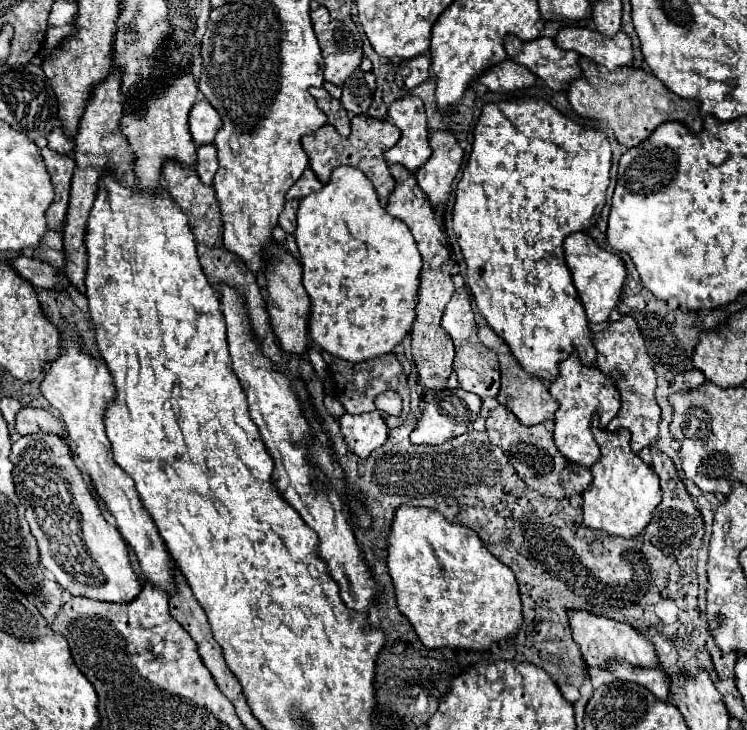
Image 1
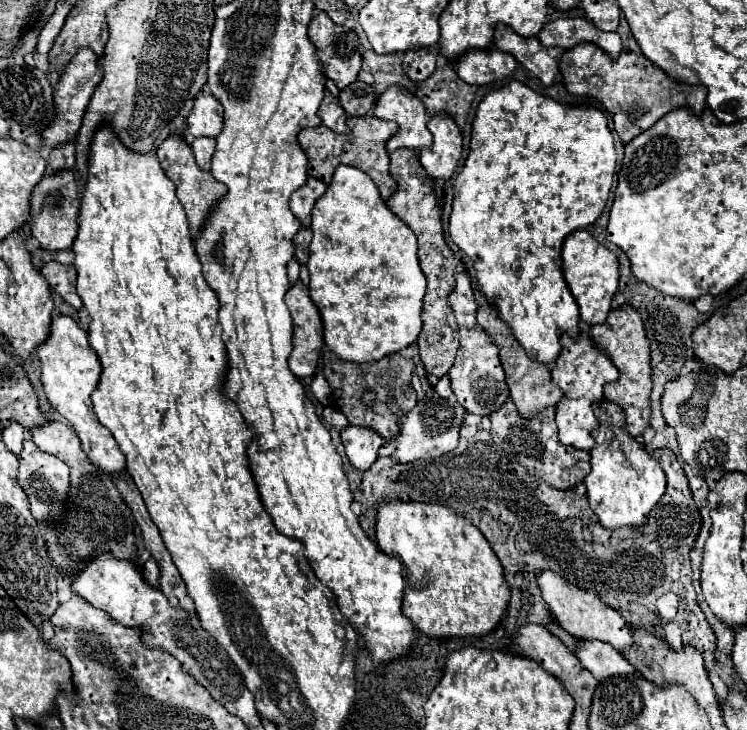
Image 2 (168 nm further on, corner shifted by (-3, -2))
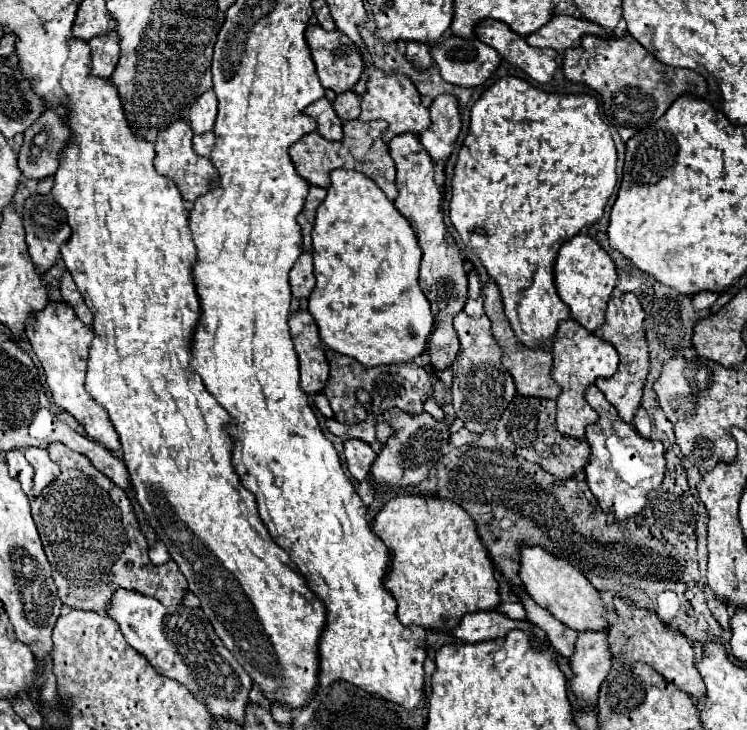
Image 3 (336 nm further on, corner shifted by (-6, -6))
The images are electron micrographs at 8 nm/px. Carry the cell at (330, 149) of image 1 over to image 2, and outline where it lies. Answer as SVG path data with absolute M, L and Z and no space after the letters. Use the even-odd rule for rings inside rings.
M349 117L349 135L339 135L323 125L305 129L299 133L299 145L309 157L309 175L321 179L323 183L331 183L331 175L339 165L351 165L365 171L381 191L381 197L387 201L395 191L397 183L389 175L389 153L385 151L385 143L397 133L397 125L393 121L381 121L377 117Z

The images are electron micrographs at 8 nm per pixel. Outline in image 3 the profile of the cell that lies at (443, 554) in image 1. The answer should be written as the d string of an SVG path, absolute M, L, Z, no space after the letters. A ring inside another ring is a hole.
M396 495L388 499L376 513L374 533L384 541L390 551L390 571L386 573L384 587L396 597L396 617L404 625L420 625L426 629L452 629L460 617L474 611L492 611L500 603L498 581L488 551L478 537L474 519L456 503L434 495Z

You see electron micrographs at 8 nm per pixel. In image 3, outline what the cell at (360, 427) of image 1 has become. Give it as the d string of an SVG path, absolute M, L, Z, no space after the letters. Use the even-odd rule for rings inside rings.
M348 439L344 441L344 455L346 455L346 467L352 473L356 481L368 479L370 465L376 459L376 453L372 447L360 439Z

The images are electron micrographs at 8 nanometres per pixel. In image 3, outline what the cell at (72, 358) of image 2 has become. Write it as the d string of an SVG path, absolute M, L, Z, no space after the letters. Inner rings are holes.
M50 301L42 311L34 313L34 319L26 323L24 331L32 345L32 351L36 353L36 357L44 369L46 383L48 383L54 403L60 405L62 409L66 409L86 429L88 437L92 437L94 441L102 443L104 447L108 447L110 451L116 453L120 449L116 429L110 423L108 413L84 389L88 349L90 349L94 333L76 317L74 309L64 301L62 303Z

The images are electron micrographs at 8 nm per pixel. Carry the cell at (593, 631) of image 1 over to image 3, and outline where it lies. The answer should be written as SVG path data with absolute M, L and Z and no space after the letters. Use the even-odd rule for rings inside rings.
M522 545L520 549L520 579L524 583L526 593L544 609L548 609L558 621L568 625L574 631L598 631L606 629L606 607L598 591L584 579L584 575L572 567L564 559L556 559L552 553L544 551L542 547Z

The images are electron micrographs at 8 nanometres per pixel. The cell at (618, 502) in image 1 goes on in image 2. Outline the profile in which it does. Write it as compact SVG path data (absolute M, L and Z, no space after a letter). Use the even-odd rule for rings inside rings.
M605 399L601 405L595 405L595 415L601 423L593 429L595 447L591 449L591 473L585 477L589 505L599 523L609 531L625 525L641 527L649 521L649 511L653 511L665 493L665 473L661 465L639 445L639 441L625 431L623 415L617 405Z

